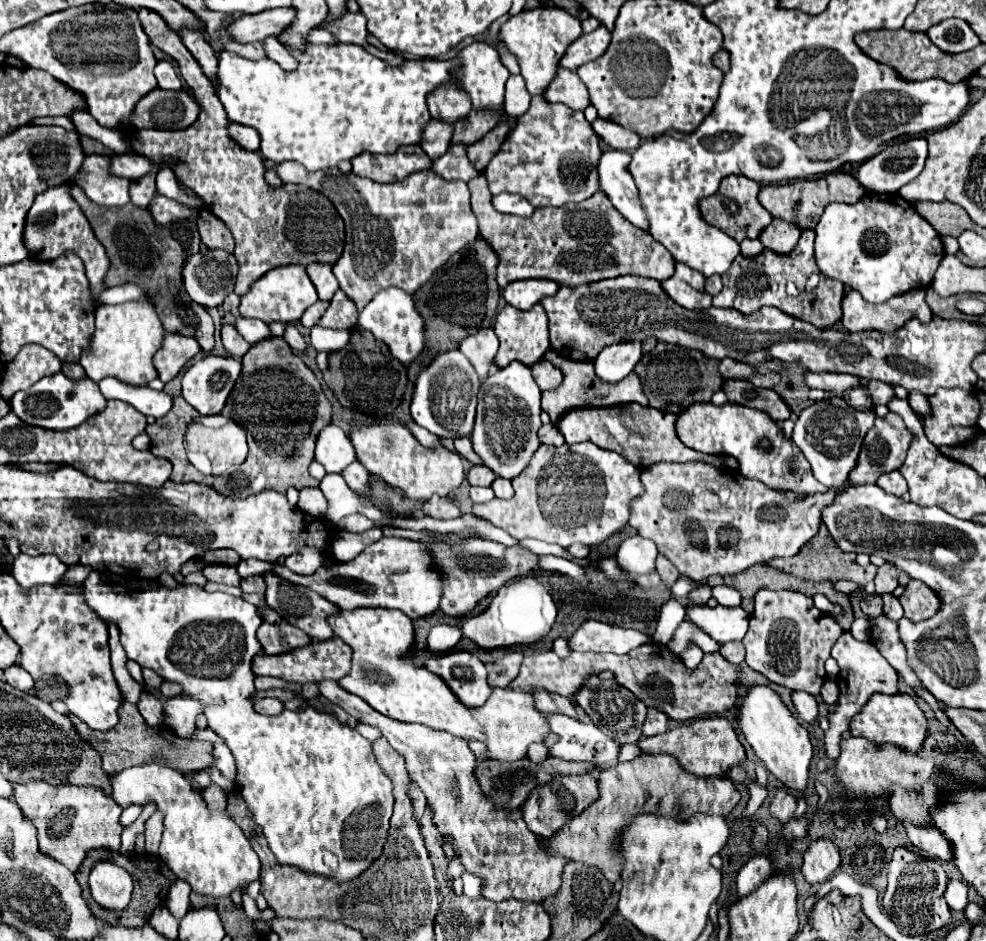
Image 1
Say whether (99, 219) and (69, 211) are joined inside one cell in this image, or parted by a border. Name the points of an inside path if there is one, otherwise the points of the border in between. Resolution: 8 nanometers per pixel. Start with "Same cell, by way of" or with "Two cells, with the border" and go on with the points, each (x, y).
Two cells, with the border (75, 187), (70, 189), (70, 195), (81, 207), (97, 240), (105, 247), (105, 252), (110, 262), (104, 279), (106, 287)

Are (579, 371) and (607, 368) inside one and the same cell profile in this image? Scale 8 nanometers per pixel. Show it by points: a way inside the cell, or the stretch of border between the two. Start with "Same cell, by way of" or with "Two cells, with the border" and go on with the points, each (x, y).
Two cells, with the border (594, 361), (597, 376), (606, 383), (620, 383), (621, 380), (625, 379), (625, 376), (634, 371)

